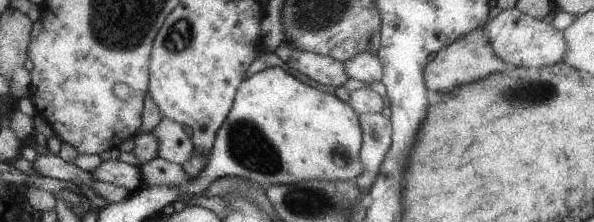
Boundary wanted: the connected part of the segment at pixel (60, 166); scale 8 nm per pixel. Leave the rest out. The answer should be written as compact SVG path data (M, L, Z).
M39 155L33 161L33 169L39 173L40 176L55 178L58 180L69 181L75 186L80 188L92 187L94 182L94 175L79 169L73 163L67 163L60 156L52 155Z

